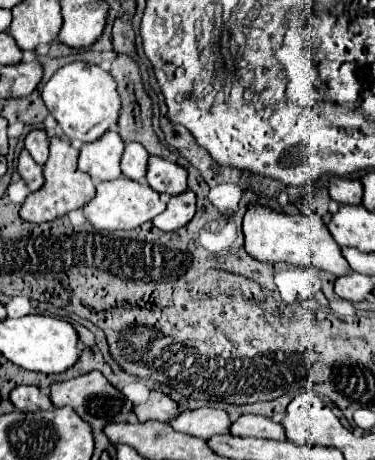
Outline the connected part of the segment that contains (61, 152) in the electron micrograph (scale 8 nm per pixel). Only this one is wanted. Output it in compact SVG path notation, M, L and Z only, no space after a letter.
M52 138L50 140L50 158L44 164L44 186L38 192L32 192L26 202L22 204L20 216L22 220L33 223L50 222L58 216L68 214L70 210L82 208L86 202L90 202L94 198L96 186L92 184L90 176L86 176L82 170L78 170L78 150L62 140L62 138Z

